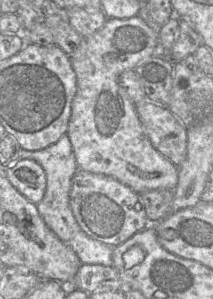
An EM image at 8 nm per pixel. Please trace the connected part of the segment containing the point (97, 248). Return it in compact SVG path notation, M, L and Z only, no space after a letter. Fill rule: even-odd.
M64 134L56 143L45 149L25 150L21 148L19 153L20 159L35 160L46 174L46 190L43 198L37 204L37 210L45 224L76 253L82 264L112 266L112 252L115 246L89 237L78 225L70 208L69 196L72 179L78 170L78 166L67 134Z

